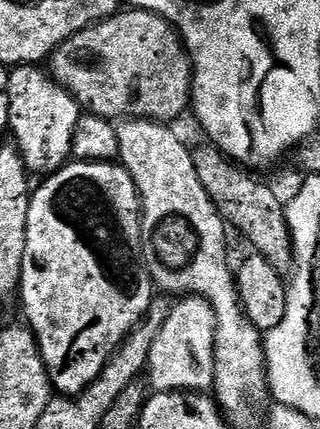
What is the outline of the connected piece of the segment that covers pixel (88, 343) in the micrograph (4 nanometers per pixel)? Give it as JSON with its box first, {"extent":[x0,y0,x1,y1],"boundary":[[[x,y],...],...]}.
{"extent":[18,161,154,395],"boundary":[[[69,161],[58,171],[53,171],[43,180],[41,187],[32,192],[30,213],[26,217],[26,253],[22,261],[22,277],[18,300],[24,306],[27,326],[36,336],[40,347],[40,359],[48,370],[48,380],[60,395],[80,395],[104,371],[104,366],[112,358],[117,347],[124,342],[127,335],[139,327],[140,320],[152,307],[154,284],[148,275],[148,267],[144,264],[144,246],[142,245],[142,225],[140,224],[140,190],[134,185],[130,173],[119,162],[82,163]]]}

